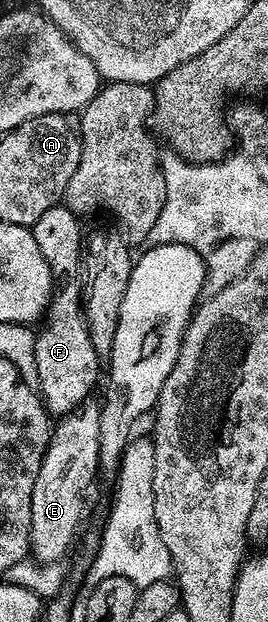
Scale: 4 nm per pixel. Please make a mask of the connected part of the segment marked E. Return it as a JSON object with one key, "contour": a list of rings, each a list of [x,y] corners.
{"contour":[[[86,401],[69,414],[60,416],[52,428],[45,456],[41,458],[39,477],[35,477],[35,489],[31,493],[29,549],[34,560],[62,560],[77,533],[77,525],[85,511],[81,494],[99,475],[100,417],[100,406]]]}

